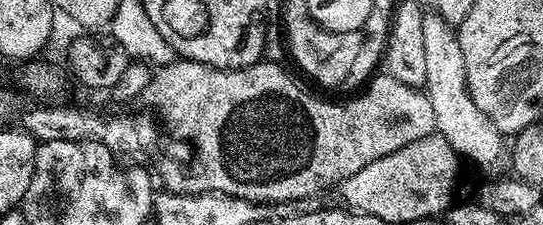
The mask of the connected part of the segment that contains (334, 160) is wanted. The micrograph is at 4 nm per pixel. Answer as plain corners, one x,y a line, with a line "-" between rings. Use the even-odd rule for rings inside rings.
383,71
373,74
365,89
364,94
350,100
346,105
321,102
317,112
310,117
310,133
313,133
314,137
308,151
307,165
298,173
277,180
280,187
284,187
280,195
292,195
292,205
303,203
318,194
327,185
327,179
337,180
341,175
348,175
357,170
369,158
381,157
388,153
390,147
384,142
388,139
390,117
406,117
417,109
418,103
422,105
427,102
425,92
404,85
402,81
395,80
-
354,145
357,161
353,159

